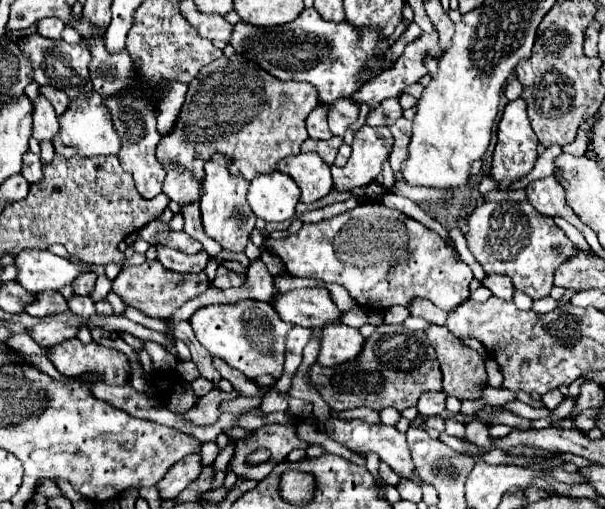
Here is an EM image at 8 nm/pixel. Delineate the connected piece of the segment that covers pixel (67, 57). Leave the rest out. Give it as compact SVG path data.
M30 33L24 37L24 43L20 43L20 49L32 59L34 67L34 81L40 85L52 85L56 89L62 89L70 99L90 99L94 93L94 87L90 83L90 73L88 73L88 63L92 59L90 51L84 51L80 43L70 45L66 41L62 43L52 43L52 39L44 39L38 33Z

